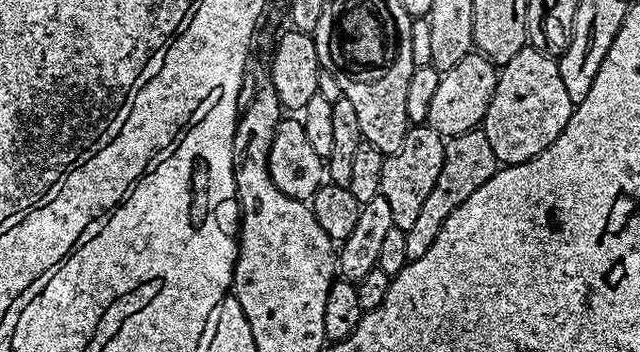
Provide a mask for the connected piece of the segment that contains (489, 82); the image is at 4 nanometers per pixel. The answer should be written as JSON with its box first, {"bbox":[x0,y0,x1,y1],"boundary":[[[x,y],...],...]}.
{"bbox":[427,51,497,138],"boundary":[[[472,51],[458,62],[449,72],[443,73],[438,82],[438,90],[430,101],[427,125],[438,130],[447,138],[463,132],[471,132],[483,121],[490,106],[490,98],[496,89],[497,65],[486,59],[481,52]]]}

